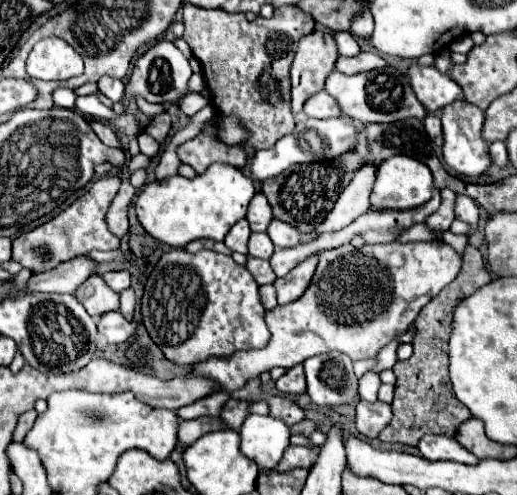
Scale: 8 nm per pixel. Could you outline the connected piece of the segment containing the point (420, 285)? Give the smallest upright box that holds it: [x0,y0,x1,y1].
[192,243,462,393]

